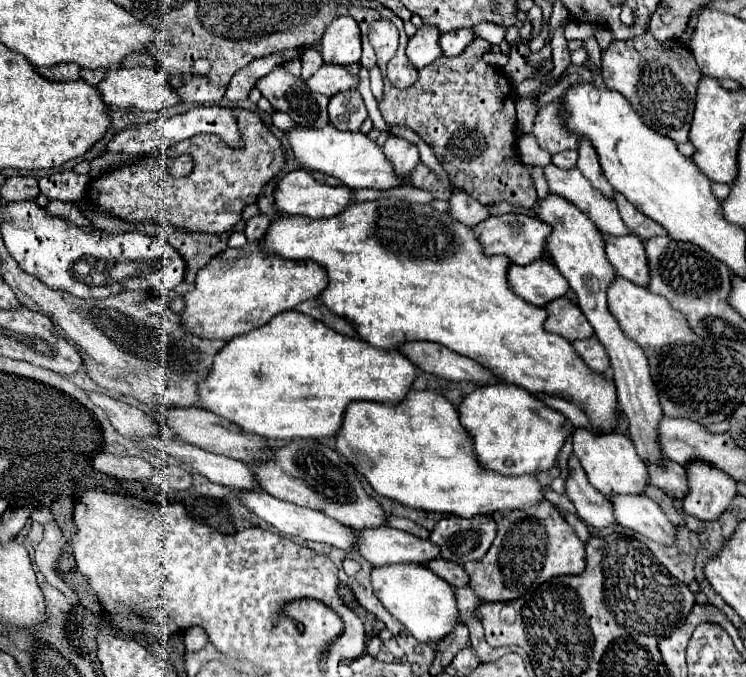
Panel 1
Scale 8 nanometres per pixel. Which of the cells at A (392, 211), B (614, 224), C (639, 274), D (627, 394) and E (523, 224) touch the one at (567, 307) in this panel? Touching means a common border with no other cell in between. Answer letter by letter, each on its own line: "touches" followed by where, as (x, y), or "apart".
A: touches (552, 332)
B: apart
C: apart
D: touches (586, 318)
E: apart

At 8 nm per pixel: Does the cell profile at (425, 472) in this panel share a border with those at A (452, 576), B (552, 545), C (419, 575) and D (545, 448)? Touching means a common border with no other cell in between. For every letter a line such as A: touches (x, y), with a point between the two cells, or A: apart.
A: apart
B: touches (517, 508)
C: apart
D: touches (475, 453)

